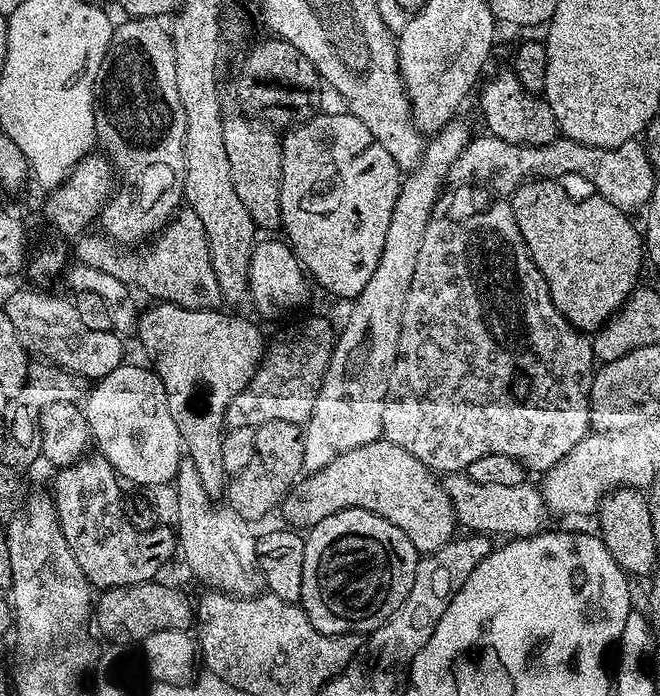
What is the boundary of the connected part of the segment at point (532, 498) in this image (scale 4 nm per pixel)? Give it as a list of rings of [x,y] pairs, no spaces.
[[[454,472],[443,477],[442,483],[450,502],[454,506],[454,514],[461,525],[464,524],[469,533],[483,534],[489,538],[519,538],[536,536],[545,531],[547,520],[550,520],[548,507],[539,487],[525,482],[518,486],[482,486],[474,482],[464,472]]]

